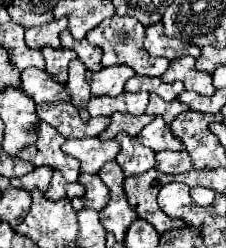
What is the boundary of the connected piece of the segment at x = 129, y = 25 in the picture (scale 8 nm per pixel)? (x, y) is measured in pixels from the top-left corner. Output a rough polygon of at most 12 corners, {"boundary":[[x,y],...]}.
{"boundary":[[111,17],[87,33],[103,67],[127,65],[161,77],[167,57],[145,51],[135,17]]}

